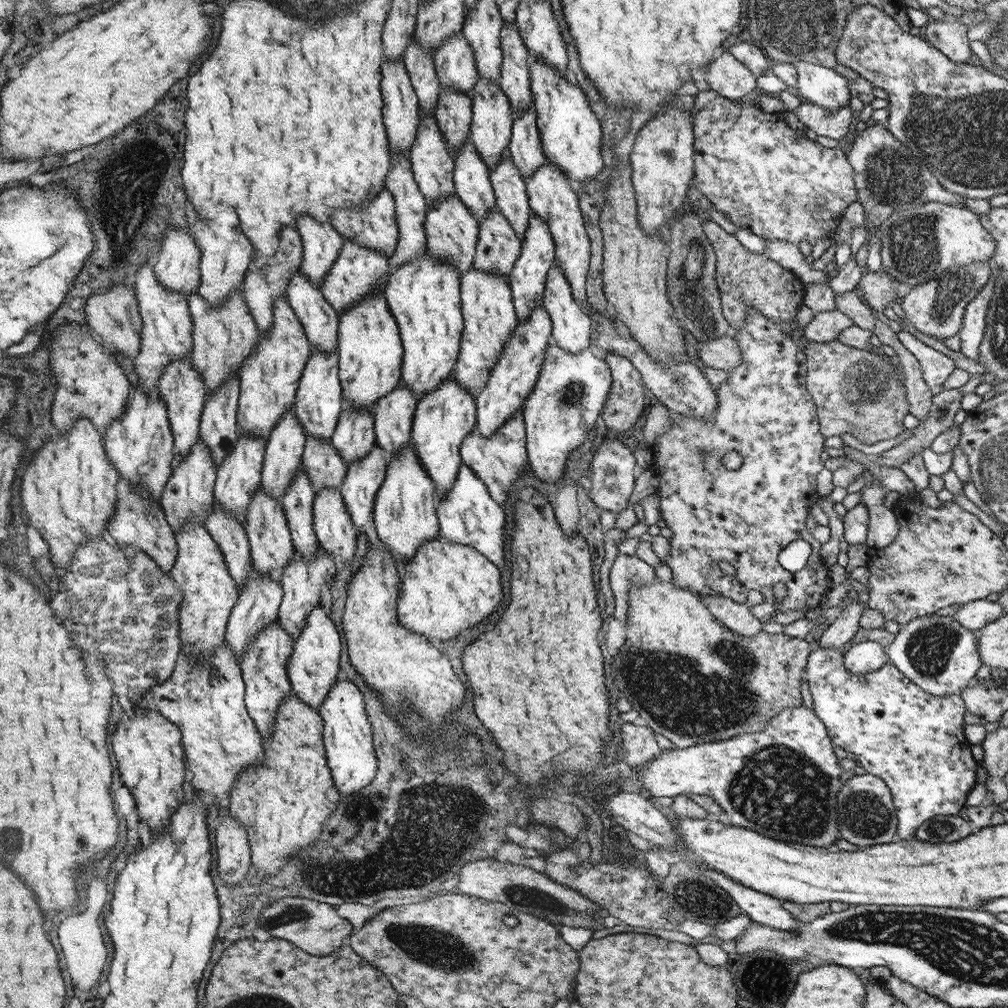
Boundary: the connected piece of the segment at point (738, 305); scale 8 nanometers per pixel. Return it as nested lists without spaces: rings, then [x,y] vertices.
[[[701,222],[701,228],[713,248],[713,254],[717,258],[715,264],[715,278],[717,288],[721,294],[721,312],[731,328],[741,328],[747,324],[747,308],[755,308],[757,312],[765,314],[777,328],[783,328],[785,322],[795,324],[795,314],[799,306],[803,304],[805,286],[803,282],[787,268],[781,268],[781,264],[775,264],[773,260],[767,260],[763,254],[751,254],[747,252],[733,234],[727,234],[717,224]]]

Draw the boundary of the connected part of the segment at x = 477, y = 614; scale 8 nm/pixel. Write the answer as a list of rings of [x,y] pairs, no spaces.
[[[443,538],[425,542],[415,554],[415,558],[405,560],[399,578],[401,584],[397,586],[397,620],[401,620],[401,626],[407,632],[413,632],[427,640],[435,638],[443,642],[455,638],[465,628],[475,628],[477,624],[487,620],[503,600],[499,584],[499,568],[495,568],[493,562],[489,562],[483,554],[479,554],[471,546],[463,546]]]

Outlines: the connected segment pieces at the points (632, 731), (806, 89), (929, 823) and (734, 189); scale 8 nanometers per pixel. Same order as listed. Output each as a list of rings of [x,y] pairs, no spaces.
[[[625,722],[621,726],[619,734],[621,734],[621,746],[625,750],[623,762],[631,768],[639,768],[641,764],[651,762],[653,758],[657,758],[663,752],[655,744],[653,732],[649,728],[645,728],[641,722],[637,722],[637,724]]]
[[[797,62],[797,86],[793,88],[795,94],[821,108],[825,114],[835,114],[839,108],[849,108],[849,90],[847,80],[837,76],[831,68],[823,68],[811,62]]]
[[[933,816],[925,820],[913,834],[913,840],[923,840],[931,844],[959,842],[969,836],[969,824],[959,816]]]
[[[695,92],[693,108],[693,140],[695,140],[695,168],[693,186],[705,196],[713,208],[729,218],[737,230],[749,230],[759,238],[777,238],[793,244],[807,242],[811,248],[821,238],[835,238],[837,224],[845,208],[857,200],[857,184],[853,184],[853,166],[845,160],[841,148],[823,148],[809,140],[803,130],[791,130],[779,114],[765,114],[755,102],[731,102],[713,92]]]

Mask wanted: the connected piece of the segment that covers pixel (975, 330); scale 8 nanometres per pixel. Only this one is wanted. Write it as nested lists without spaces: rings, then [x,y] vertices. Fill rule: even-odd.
[[[993,264],[989,282],[983,284],[981,292],[963,310],[965,314],[963,314],[963,324],[961,324],[961,330],[959,330],[959,350],[961,350],[961,354],[965,354],[967,358],[971,358],[975,362],[979,358],[979,344],[981,344],[983,334],[985,334],[987,308],[989,308],[989,302],[991,302],[991,294],[993,294],[997,276],[999,276],[999,270]]]

